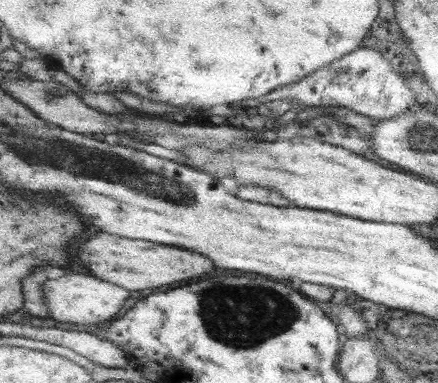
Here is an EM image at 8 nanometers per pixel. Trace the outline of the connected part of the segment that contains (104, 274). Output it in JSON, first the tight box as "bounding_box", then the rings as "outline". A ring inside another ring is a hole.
{"bounding_box":[79,233,217,291],"outline":[[[97,233],[95,237],[85,239],[79,247],[79,257],[95,277],[103,281],[111,281],[117,286],[121,285],[129,291],[143,291],[161,285],[171,285],[177,281],[189,281],[193,277],[207,275],[217,269],[213,261],[205,255],[177,247],[167,247],[161,243],[143,241],[143,239],[125,239],[109,233]]]}

